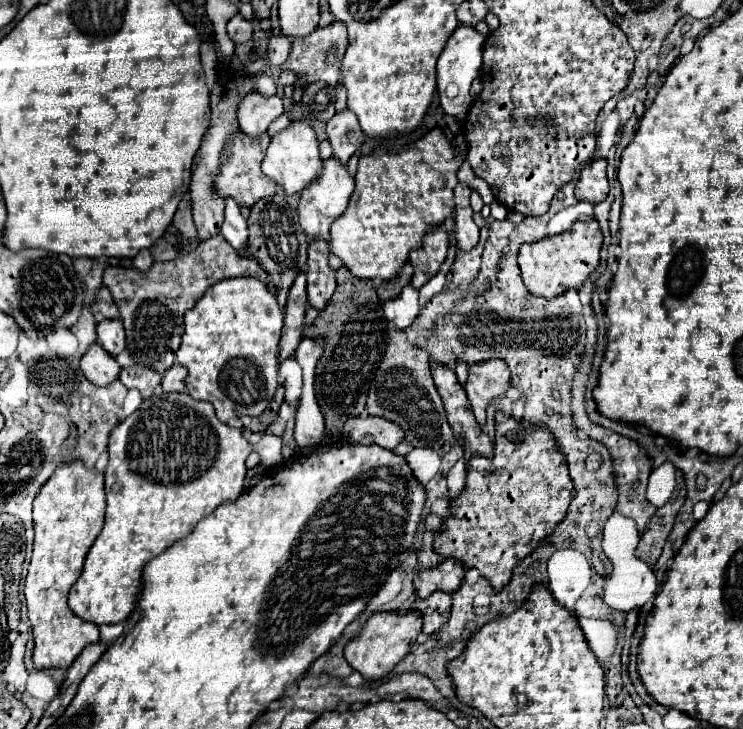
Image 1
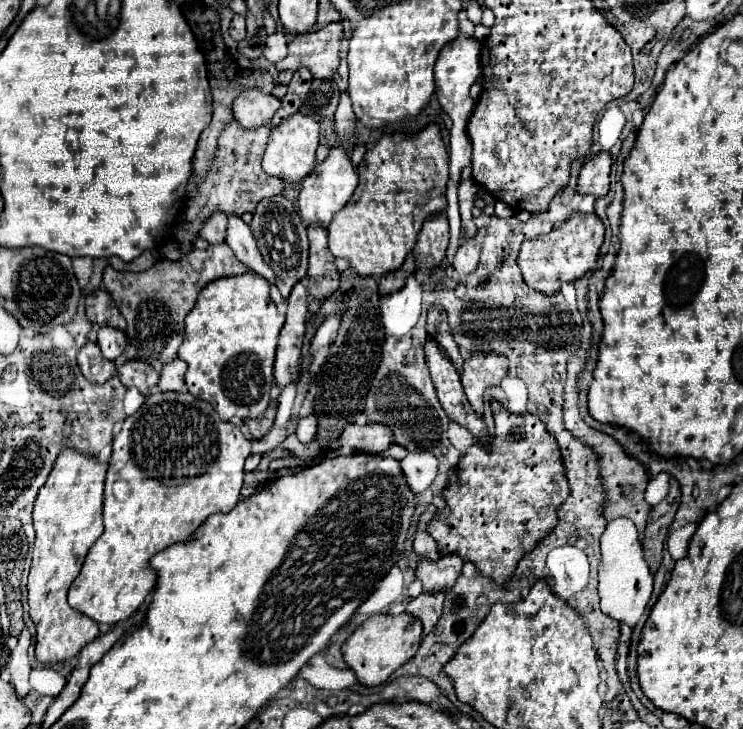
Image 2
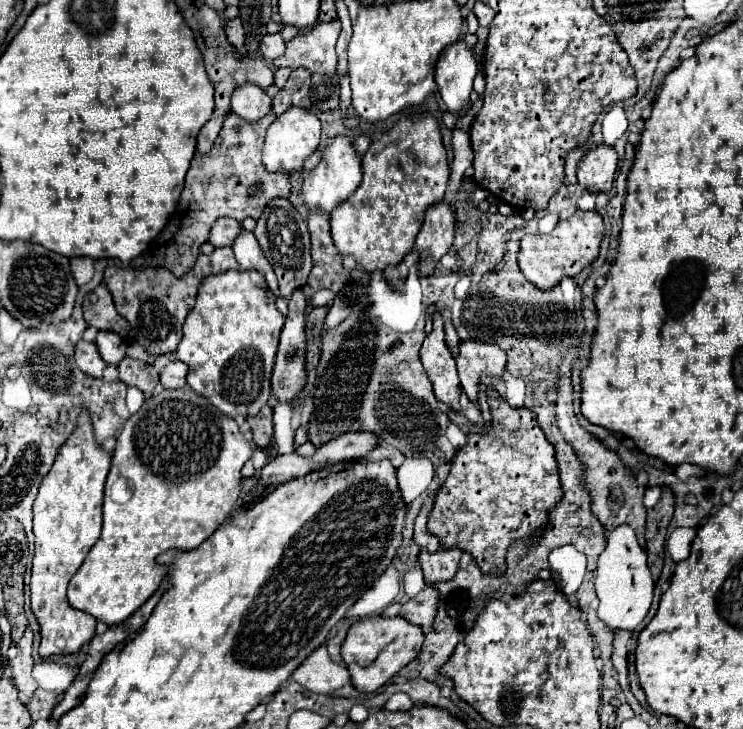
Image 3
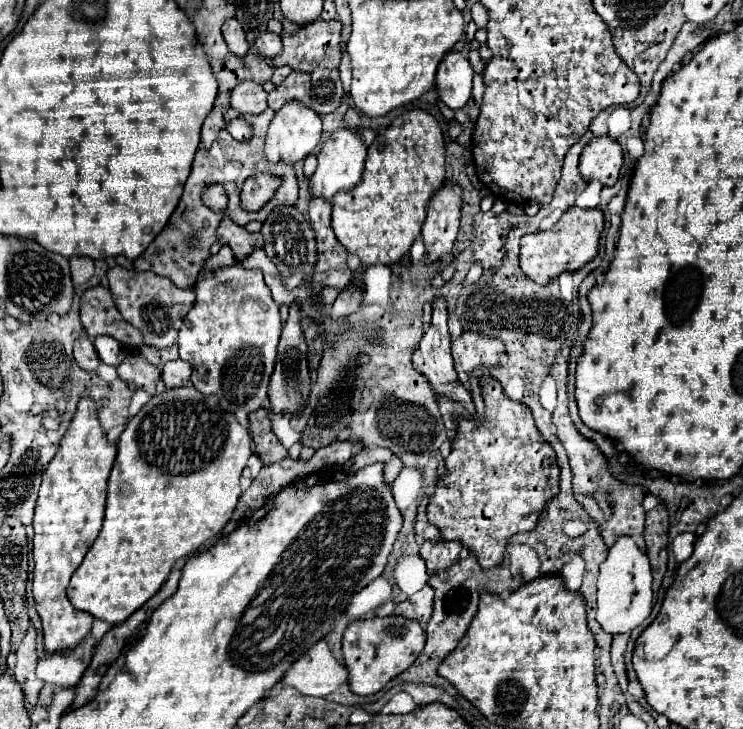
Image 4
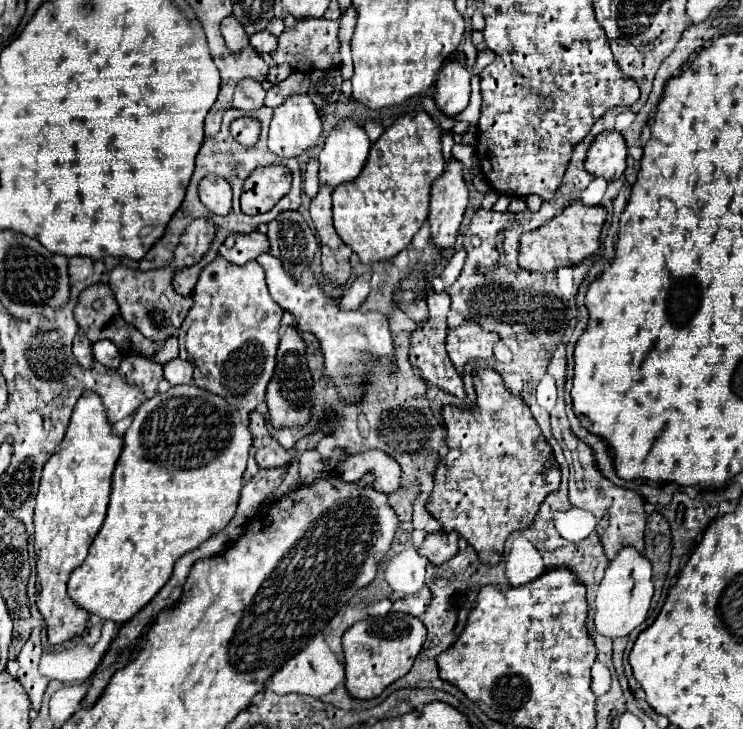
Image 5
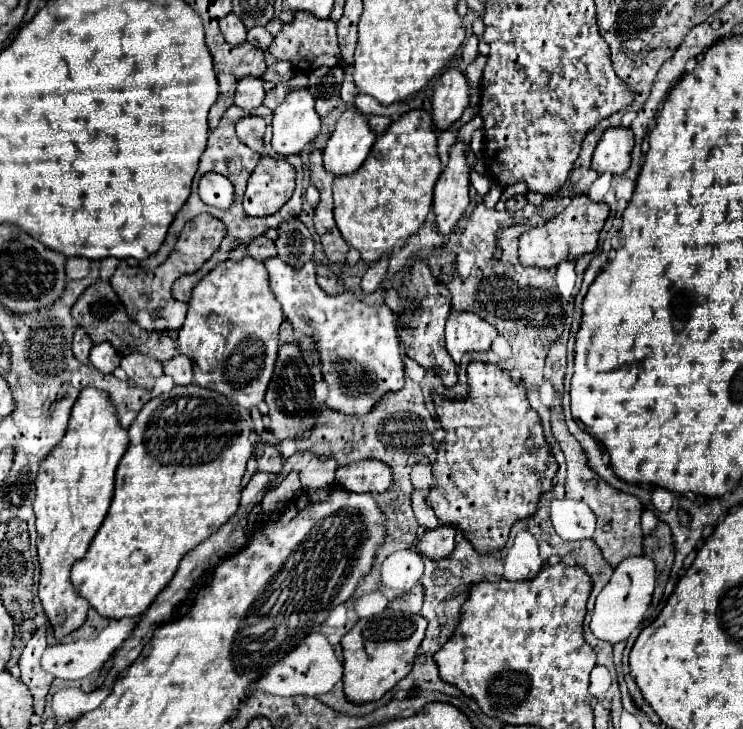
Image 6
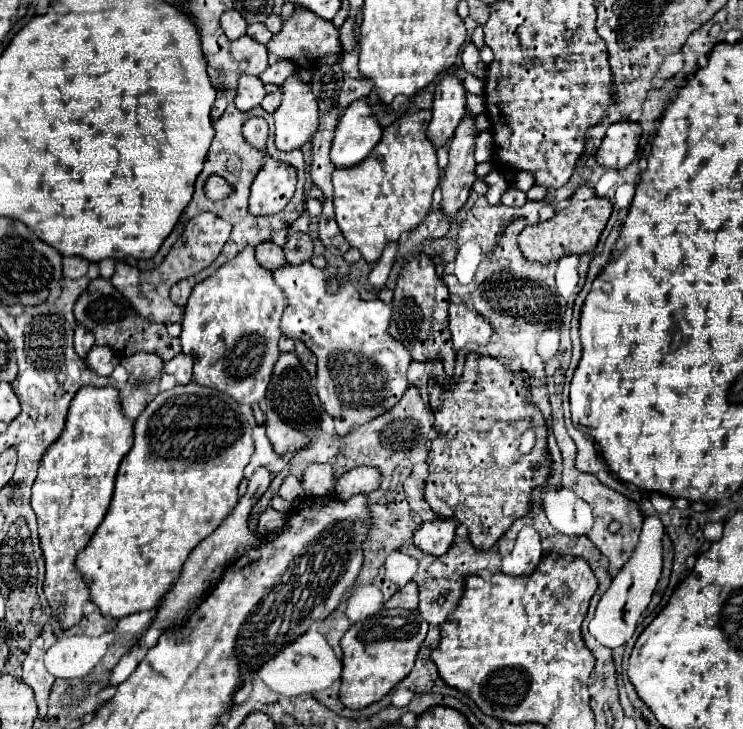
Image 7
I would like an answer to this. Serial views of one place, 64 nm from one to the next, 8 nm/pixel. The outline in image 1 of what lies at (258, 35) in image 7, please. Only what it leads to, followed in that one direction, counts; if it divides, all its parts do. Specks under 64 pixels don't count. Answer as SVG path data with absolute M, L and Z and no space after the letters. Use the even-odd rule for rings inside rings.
M274 36L270 42L268 42L268 62L272 66L282 66L286 62L286 56L290 54L290 48L292 48L292 40L290 38L284 38L284 36Z

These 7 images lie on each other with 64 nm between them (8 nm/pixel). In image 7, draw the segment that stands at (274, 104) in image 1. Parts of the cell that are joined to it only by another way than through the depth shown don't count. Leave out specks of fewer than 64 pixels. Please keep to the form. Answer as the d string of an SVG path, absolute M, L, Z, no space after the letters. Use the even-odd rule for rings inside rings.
M248 74L240 76L240 80L238 80L238 94L234 98L236 108L246 112L246 110L250 110L254 106L260 106L264 96L266 96L266 92L264 92L264 84L262 84L260 78L248 76Z

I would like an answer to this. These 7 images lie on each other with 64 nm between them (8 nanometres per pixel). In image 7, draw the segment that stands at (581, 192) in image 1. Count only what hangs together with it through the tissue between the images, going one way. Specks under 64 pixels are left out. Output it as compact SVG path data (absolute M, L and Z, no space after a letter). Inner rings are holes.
M636 122L610 124L596 152L596 162L606 170L624 170L636 158L640 126Z

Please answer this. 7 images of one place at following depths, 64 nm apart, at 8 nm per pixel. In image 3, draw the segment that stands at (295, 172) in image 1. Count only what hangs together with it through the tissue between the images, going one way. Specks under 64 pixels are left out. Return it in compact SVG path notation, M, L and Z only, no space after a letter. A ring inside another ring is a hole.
M290 108L282 116L274 120L274 124L268 128L266 144L264 144L264 168L270 172L302 172L304 160L318 148L320 142L320 120L306 112L304 108Z

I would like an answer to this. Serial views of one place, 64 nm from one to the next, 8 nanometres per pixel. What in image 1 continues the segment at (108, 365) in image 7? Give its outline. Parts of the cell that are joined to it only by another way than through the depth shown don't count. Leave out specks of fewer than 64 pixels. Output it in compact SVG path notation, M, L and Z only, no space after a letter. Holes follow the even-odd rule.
M106 318L106 320L98 322L96 332L98 332L98 342L112 356L118 356L124 350L124 346L126 346L124 326L122 326L122 322L118 318Z

